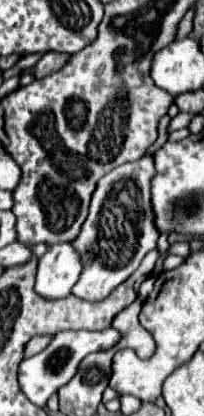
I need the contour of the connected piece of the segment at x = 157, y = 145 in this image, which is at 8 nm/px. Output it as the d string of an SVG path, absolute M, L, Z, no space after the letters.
M166 114L166 116L162 116L159 126L158 126L158 138L156 142L147 150L146 154L152 154L160 149L163 144L168 140L168 124L170 123L170 116Z

